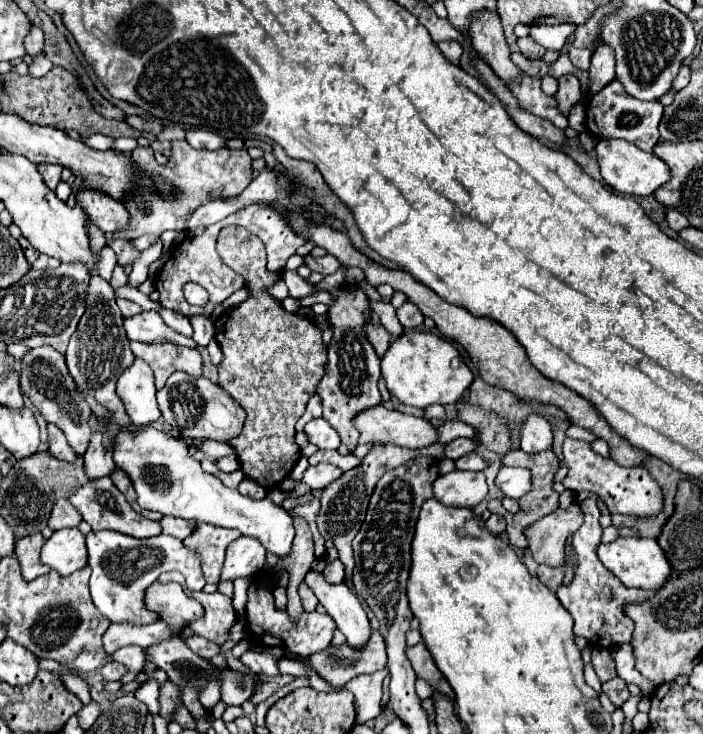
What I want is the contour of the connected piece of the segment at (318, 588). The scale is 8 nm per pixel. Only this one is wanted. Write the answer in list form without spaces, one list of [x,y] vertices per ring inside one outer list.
[[[309,570],[305,574],[305,584],[313,590],[317,600],[325,606],[327,614],[335,620],[337,628],[345,634],[347,642],[355,648],[363,646],[371,634],[367,614],[353,594],[353,590],[343,584],[331,584],[321,572]]]

